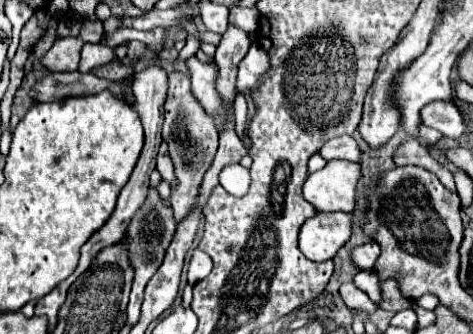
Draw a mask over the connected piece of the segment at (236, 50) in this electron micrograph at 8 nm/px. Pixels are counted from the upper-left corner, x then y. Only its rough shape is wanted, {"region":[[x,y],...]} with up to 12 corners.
{"region":[[229,25],[217,47],[217,89],[229,105],[235,97],[237,63],[251,41]]}

